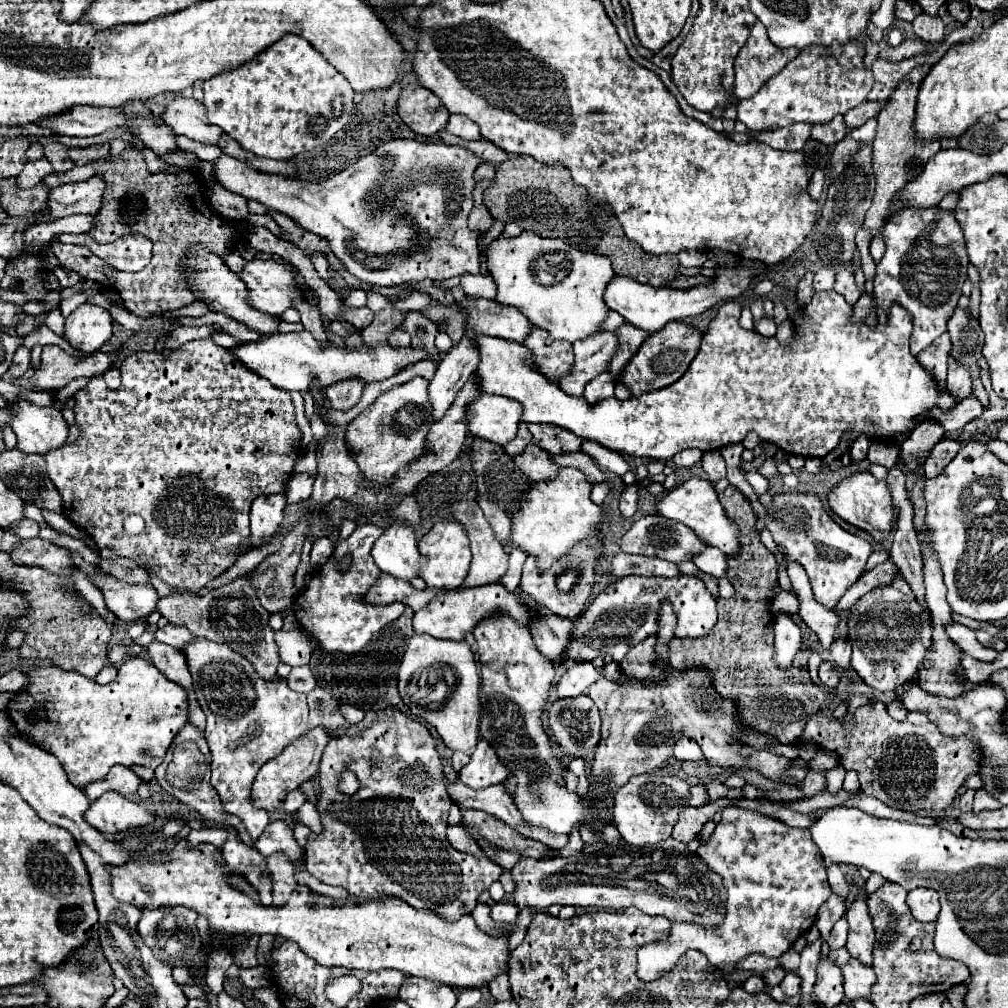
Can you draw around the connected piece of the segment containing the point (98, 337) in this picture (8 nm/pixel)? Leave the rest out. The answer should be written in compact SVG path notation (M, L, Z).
M83 303L65 323L65 339L85 353L101 349L113 335L113 317L107 309Z

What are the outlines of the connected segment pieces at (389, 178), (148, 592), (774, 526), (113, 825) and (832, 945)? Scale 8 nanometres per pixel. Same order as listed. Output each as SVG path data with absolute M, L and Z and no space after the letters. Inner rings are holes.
M393 139L389 143L383 143L381 155L373 155L373 161L369 161L369 155L365 155L325 183L299 183L295 177L267 175L247 167L229 155L221 155L213 163L217 169L217 183L237 195L243 195L245 199L255 199L269 209L285 213L303 229L325 237L343 265L357 279L369 285L393 287L401 283L415 283L419 279L439 281L463 275L471 271L473 265L479 265L479 235L469 229L467 215L473 207L473 171L481 159L459 145Z
M99 573L93 577L93 583L103 591L107 607L121 621L139 621L155 611L159 595L151 585L127 585L111 575Z
M811 493L775 495L773 505L767 507L767 517L765 519L759 517L757 521L757 529L761 531L763 527L771 531L775 543L779 543L785 549L789 559L799 561L805 567L815 601L831 609L835 609L845 589L853 585L855 579L861 577L871 555L871 543L837 525L821 507L819 497Z
M107 791L107 795L101 795L101 799L95 799L89 805L87 815L83 817L89 825L103 833L117 833L129 827L141 827L153 819L147 809L125 799L117 791Z
M843 915L831 929L831 937L829 937L829 949L839 949L845 947L847 943L847 917Z

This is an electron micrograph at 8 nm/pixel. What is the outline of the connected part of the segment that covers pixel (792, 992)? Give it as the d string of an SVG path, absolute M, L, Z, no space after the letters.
M789 971L789 973L783 977L783 981L781 981L779 987L781 987L781 991L783 991L787 997L795 997L795 995L799 995L799 991L801 991L799 983L801 983L799 975L793 973L793 971Z

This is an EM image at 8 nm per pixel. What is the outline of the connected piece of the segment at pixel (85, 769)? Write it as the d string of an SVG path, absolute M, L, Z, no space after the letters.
M143 657L127 659L117 673L117 679L99 685L93 679L87 679L75 671L63 671L61 667L33 667L27 673L27 685L15 693L15 699L7 705L7 715L11 717L15 729L19 735L29 737L35 741L41 749L49 751L63 763L63 769L69 775L69 781L83 789L89 783L95 783L107 775L107 771L121 763L121 765L145 765L155 769L171 745L171 739L179 733L179 727L185 727L189 723L189 699L187 691L177 685L175 681L169 681L151 661Z

